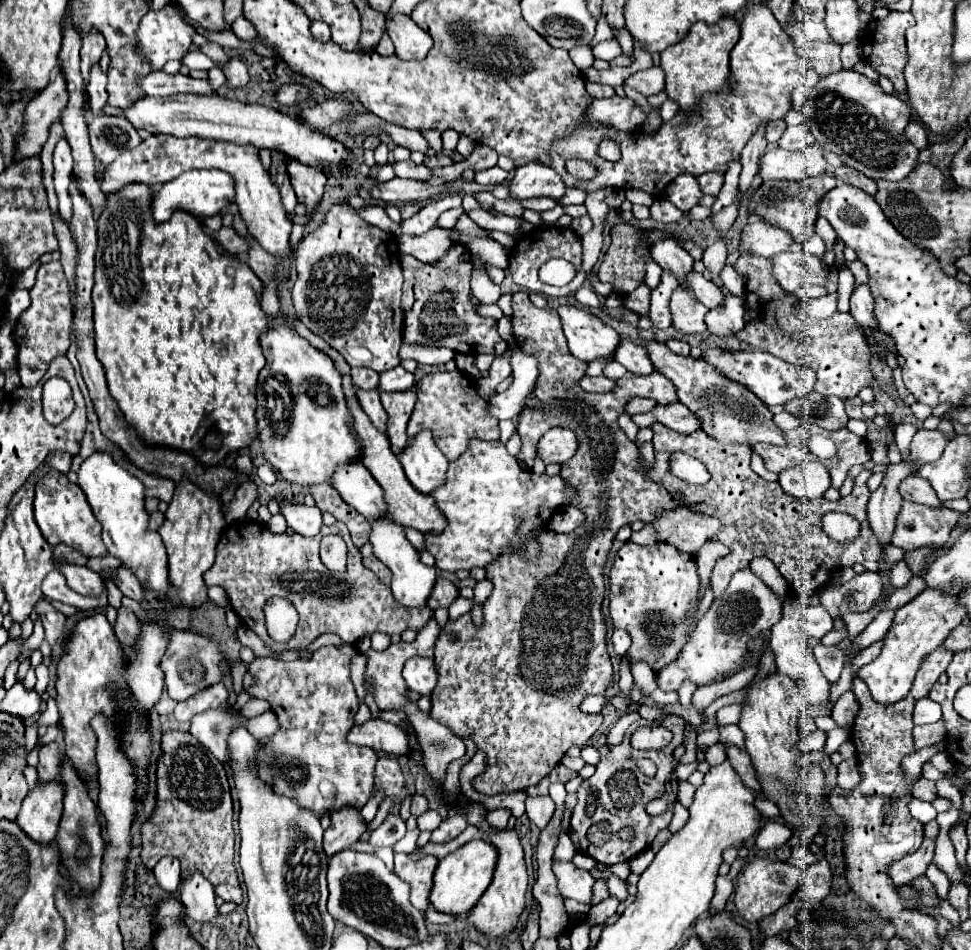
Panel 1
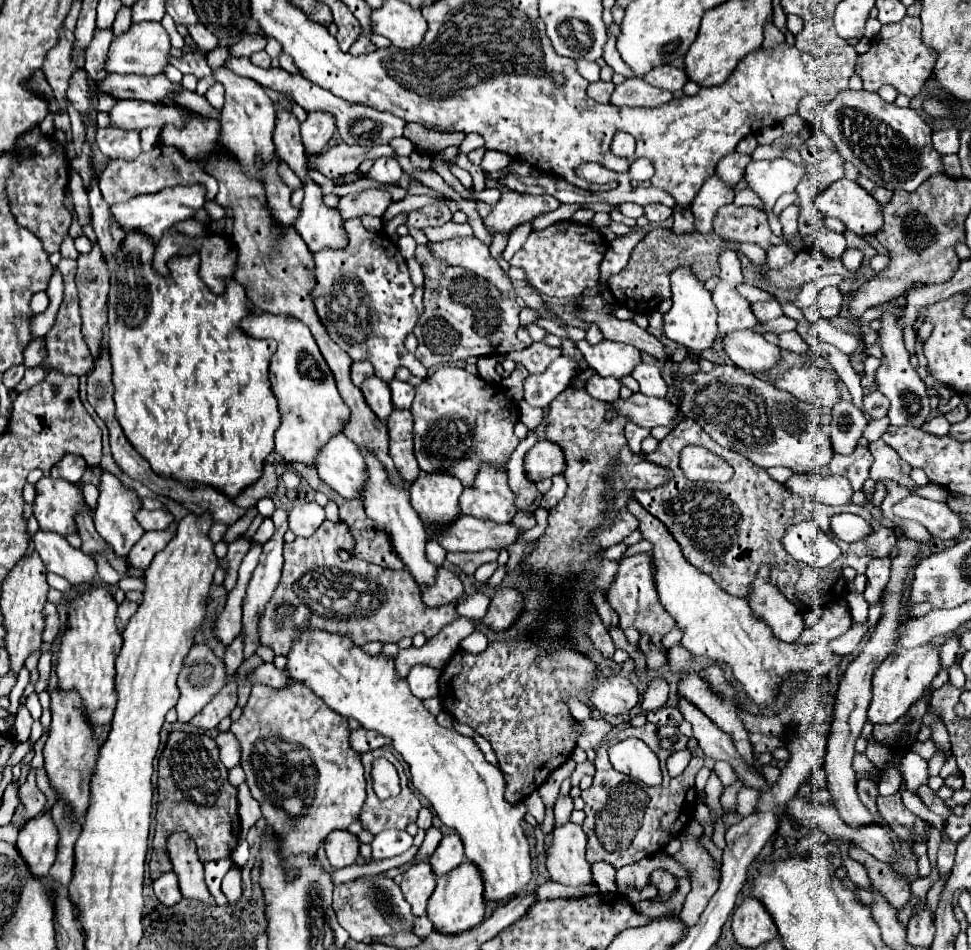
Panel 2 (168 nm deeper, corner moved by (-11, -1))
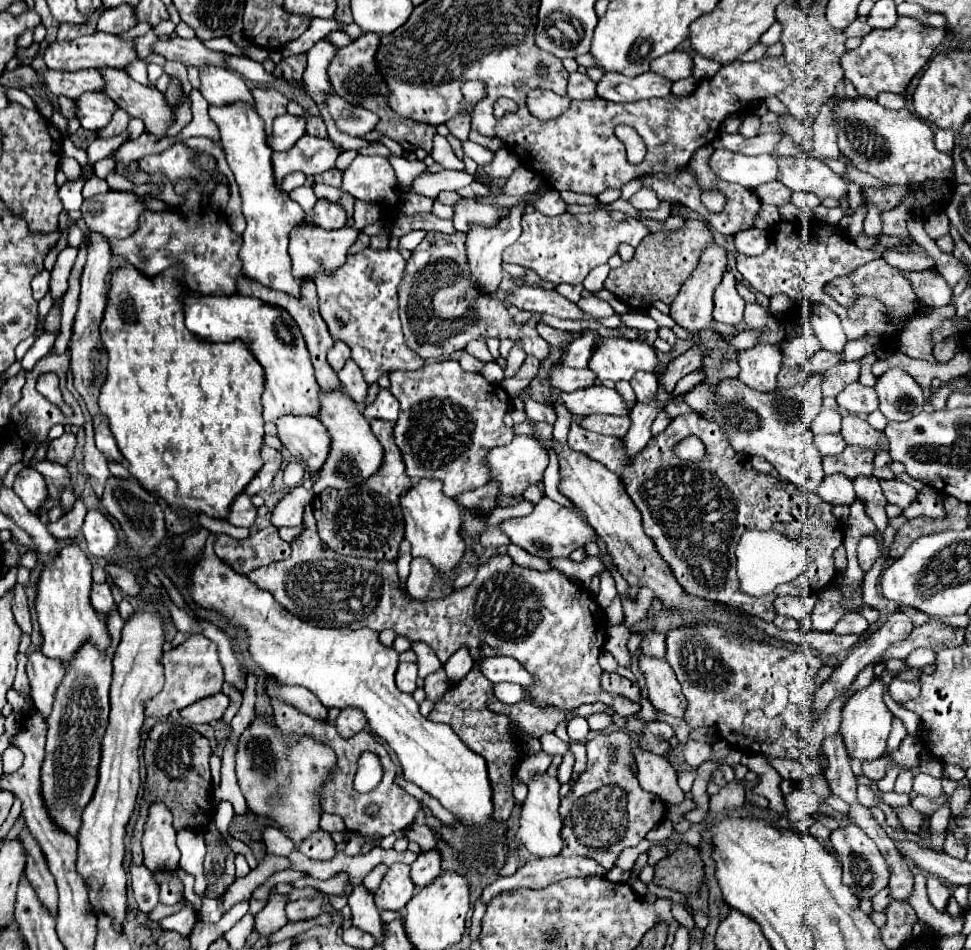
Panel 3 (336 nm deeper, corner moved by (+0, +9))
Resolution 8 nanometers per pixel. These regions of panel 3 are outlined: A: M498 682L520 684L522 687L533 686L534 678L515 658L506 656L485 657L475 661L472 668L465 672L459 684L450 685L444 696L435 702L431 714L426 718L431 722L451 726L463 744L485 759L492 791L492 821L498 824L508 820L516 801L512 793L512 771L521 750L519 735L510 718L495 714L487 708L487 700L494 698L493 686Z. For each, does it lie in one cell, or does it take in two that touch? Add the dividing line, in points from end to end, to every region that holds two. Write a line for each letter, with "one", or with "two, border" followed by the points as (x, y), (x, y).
A: two, border (479, 660), (479, 670), (494, 684)

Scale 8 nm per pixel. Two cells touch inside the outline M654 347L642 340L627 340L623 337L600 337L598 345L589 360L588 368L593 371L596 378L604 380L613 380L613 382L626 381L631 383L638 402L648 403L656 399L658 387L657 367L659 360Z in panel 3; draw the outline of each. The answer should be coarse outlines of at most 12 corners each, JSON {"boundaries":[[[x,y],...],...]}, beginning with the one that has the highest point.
{"boundaries":[[[600,337],[588,368],[596,378],[630,382],[657,373],[654,347]],[[639,371],[630,381],[638,402],[656,399],[657,373]]]}

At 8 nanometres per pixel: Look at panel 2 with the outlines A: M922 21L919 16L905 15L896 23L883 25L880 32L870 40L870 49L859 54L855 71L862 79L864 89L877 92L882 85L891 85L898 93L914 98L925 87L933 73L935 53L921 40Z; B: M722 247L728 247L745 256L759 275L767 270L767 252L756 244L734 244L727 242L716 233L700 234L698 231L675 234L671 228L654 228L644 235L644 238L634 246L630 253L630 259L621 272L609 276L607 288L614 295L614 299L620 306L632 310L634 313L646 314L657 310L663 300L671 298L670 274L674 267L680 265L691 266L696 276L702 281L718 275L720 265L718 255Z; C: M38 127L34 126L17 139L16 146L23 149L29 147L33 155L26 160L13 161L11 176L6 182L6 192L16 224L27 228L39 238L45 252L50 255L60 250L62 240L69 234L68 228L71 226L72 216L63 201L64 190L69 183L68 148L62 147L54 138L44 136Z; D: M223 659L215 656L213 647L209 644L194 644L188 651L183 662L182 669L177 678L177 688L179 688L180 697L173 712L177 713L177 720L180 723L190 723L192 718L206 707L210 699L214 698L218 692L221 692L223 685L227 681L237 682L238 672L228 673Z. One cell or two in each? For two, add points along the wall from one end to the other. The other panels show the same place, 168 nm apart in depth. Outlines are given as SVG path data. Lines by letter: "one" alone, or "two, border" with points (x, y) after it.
A: one
B: one
C: one
D: one

